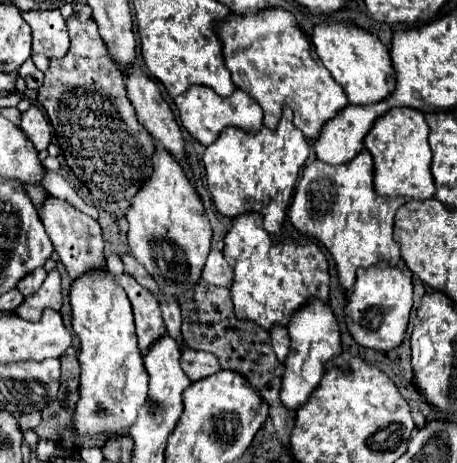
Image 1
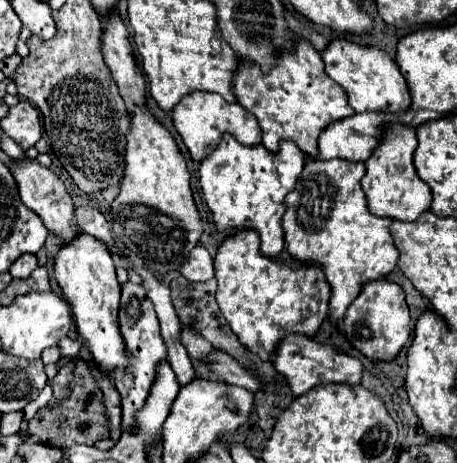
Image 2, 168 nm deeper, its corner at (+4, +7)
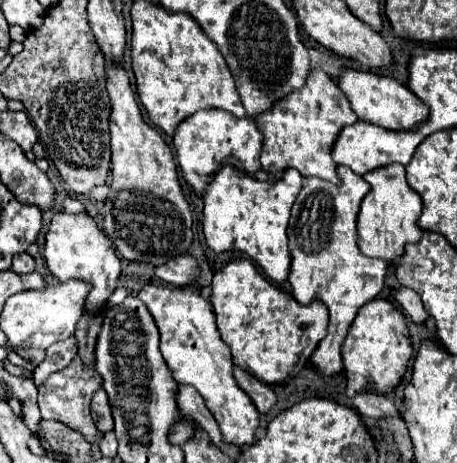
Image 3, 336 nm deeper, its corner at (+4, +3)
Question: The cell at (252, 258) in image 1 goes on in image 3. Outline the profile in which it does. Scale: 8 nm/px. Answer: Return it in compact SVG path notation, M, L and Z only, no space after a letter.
M235 259L235 261L227 263L219 273L213 275L209 301L211 301L215 315L217 315L215 323L221 333L221 339L231 349L233 365L243 367L255 379L259 379L267 385L275 385L275 383L279 385L279 383L285 383L287 379L297 377L301 373L301 369L307 365L311 353L317 349L319 341L327 335L329 313L321 301L313 301L307 307L299 305L293 299L293 295L285 293L283 289L279 289L271 281L267 281L263 275L259 275L259 271L247 259Z

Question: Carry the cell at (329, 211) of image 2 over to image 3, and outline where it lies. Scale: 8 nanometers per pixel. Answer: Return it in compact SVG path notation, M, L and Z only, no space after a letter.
M341 165L337 167L337 173L341 179L339 187L317 179L303 179L303 187L293 203L287 227L291 249L291 295L301 305L309 305L315 299L323 301L329 311L329 333L311 357L311 365L321 377L333 377L343 371L341 345L347 337L349 325L361 305L379 295L389 269L387 261L367 257L357 247L357 213L369 191L369 183Z

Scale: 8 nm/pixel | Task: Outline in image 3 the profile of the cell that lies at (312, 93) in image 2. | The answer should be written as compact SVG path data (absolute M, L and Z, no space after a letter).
M321 69L309 73L303 89L287 95L287 99L277 101L275 107L259 117L255 117L259 131L263 133L263 151L261 167L275 175L283 177L287 169L297 169L303 177L319 177L333 185L339 185L337 163L331 157L333 143L343 127L357 121L347 97L337 87L337 83Z

